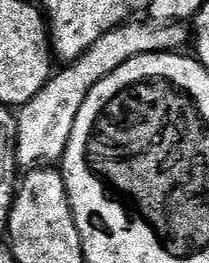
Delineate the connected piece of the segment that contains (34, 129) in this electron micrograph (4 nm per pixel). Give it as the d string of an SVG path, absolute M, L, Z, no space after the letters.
M152 20L133 21L126 21L111 32L99 36L99 40L95 40L95 44L91 44L83 56L62 65L45 87L27 105L20 107L17 114L18 167L36 168L42 164L60 163L65 157L71 128L75 128L75 116L79 116L79 108L83 108L83 100L87 100L89 90L95 88L99 80L115 72L115 68L127 64L127 60L135 56L181 52L186 49L185 45L190 45L191 30L188 25L180 22L158 24Z

